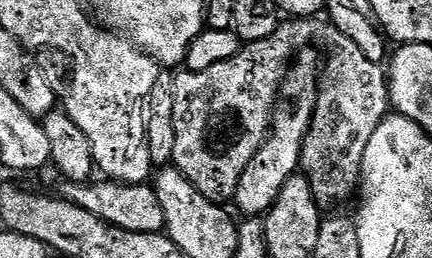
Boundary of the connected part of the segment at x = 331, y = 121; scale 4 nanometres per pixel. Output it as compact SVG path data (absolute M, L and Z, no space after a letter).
M284 19L281 20L279 27L274 31L274 35L266 35L266 39L258 39L257 41L250 41L244 44L241 44L240 50L234 54L230 59L222 59L222 63L214 63L214 67L206 67L206 71L194 71L193 73L189 73L187 71L180 71L175 74L173 83L172 83L172 94L176 97L176 110L174 111L174 131L176 132L176 138L174 139L174 155L171 159L171 164L180 172L182 175L186 175L186 179L190 179L190 183L194 183L194 187L198 187L198 191L202 191L202 195L206 195L206 199L210 199L211 201L217 203L228 203L233 200L236 196L236 188L238 187L238 179L242 175L242 171L246 171L246 167L250 163L250 159L254 159L254 155L264 146L265 140L268 136L268 130L272 127L272 108L276 106L276 97L280 94L280 84L284 81L284 76L288 73L288 66L292 64L297 53L302 49L307 49L309 46L313 44L312 40L315 39L316 36L321 33L324 36L324 41L328 44L328 59L326 55L326 60L323 62L320 75L318 78L318 88L316 91L316 107L312 111L312 128L308 130L308 134L306 135L306 139L304 140L304 146L302 147L302 151L300 152L300 167L299 172L303 174L303 176L307 177L308 182L310 183L310 187L314 191L314 199L320 204L321 210L324 211L332 211L335 205L340 205L343 201L348 201L357 196L358 190L360 188L360 172L362 171L362 155L366 155L366 146L370 143L370 138L374 136L374 131L378 131L378 127L382 122L384 122L385 117L389 116L390 113L390 98L388 96L388 78L386 76L386 69L383 64L379 61L371 61L370 59L366 59L366 55L360 50L358 46L355 45L350 39L346 39L346 35L342 35L341 33L336 32L335 29L332 28L331 24L324 23L324 26L321 27L319 25L319 20L316 19Z

